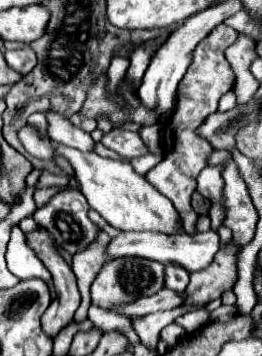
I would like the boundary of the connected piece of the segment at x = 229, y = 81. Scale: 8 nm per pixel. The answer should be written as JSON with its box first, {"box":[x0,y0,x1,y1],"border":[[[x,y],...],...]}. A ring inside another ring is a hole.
{"box":[144,23,240,235],"border":[[[220,23],[214,31],[210,31],[208,37],[204,37],[194,47],[190,69],[182,77],[182,87],[178,87],[176,111],[172,113],[168,125],[164,127],[164,141],[166,141],[164,159],[144,175],[148,183],[152,183],[160,193],[164,193],[174,203],[174,207],[184,219],[184,231],[190,235],[194,235],[194,223],[198,217],[198,213],[190,207],[190,197],[196,191],[196,177],[204,167],[208,167],[208,155],[212,153],[206,141],[202,141],[200,137],[194,137],[194,129],[204,121],[204,117],[208,117],[218,109],[220,97],[226,91],[230,91],[236,83],[236,75],[224,51],[228,45],[232,45],[238,39],[238,35],[240,33],[236,29]]]}

